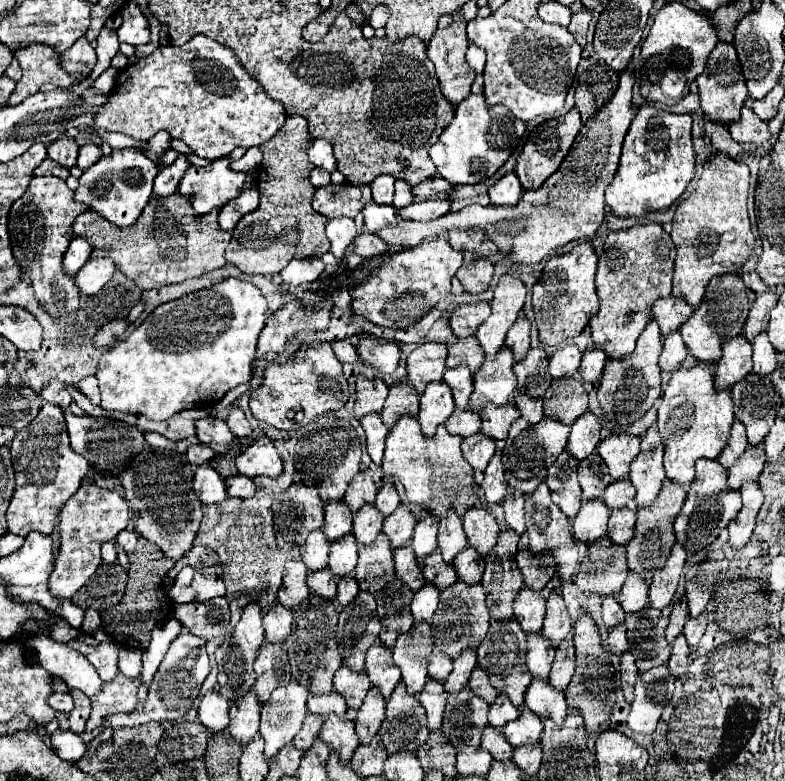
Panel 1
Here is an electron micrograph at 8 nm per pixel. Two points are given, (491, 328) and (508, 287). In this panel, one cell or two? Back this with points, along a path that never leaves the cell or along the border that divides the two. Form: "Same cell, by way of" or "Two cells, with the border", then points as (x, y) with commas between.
Same cell, by way of (502, 308)

